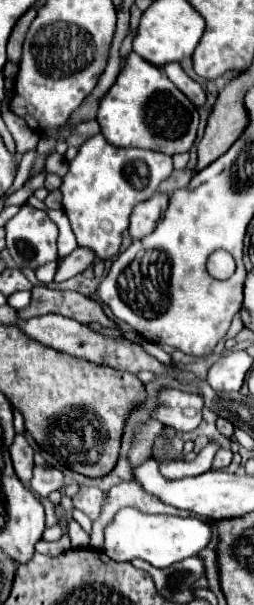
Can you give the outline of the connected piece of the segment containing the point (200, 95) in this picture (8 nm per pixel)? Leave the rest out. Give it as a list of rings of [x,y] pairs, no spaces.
[[[166,63],[166,65],[164,65],[164,71],[166,71],[168,79],[170,79],[196,107],[204,105],[204,101],[206,101],[206,91],[204,91],[194,79],[190,79],[190,77],[182,71],[180,63]]]

